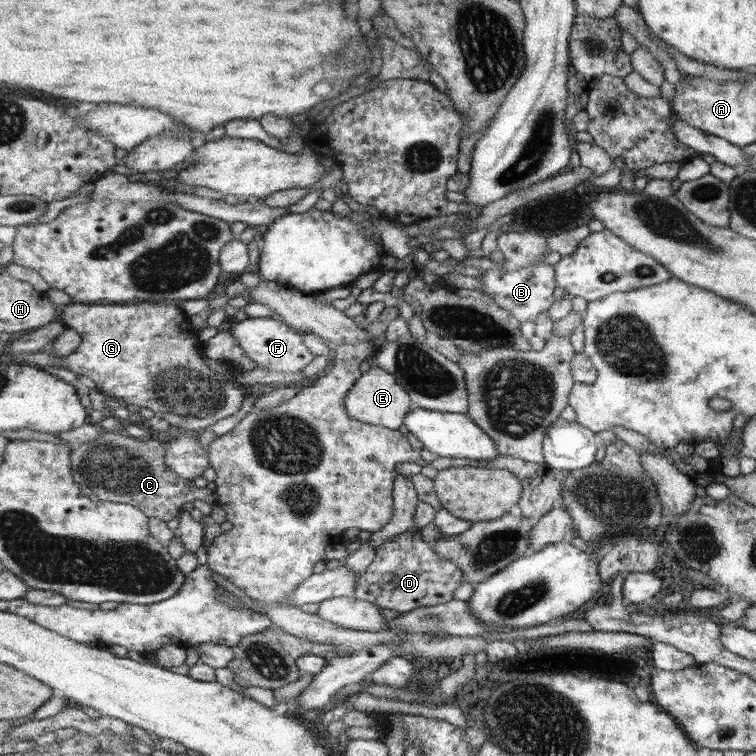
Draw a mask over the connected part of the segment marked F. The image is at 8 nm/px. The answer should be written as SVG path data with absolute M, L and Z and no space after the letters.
M247 317L237 323L232 323L230 331L238 340L240 347L249 358L255 361L259 368L271 369L281 373L301 373L315 360L315 354L305 346L304 333L296 331L281 318Z

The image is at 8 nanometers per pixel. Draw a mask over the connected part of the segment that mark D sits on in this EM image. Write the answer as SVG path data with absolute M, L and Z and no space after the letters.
M405 532L381 545L375 560L358 577L355 596L400 614L453 600L464 572L448 558L440 558L434 544L435 540L423 541L420 532Z

